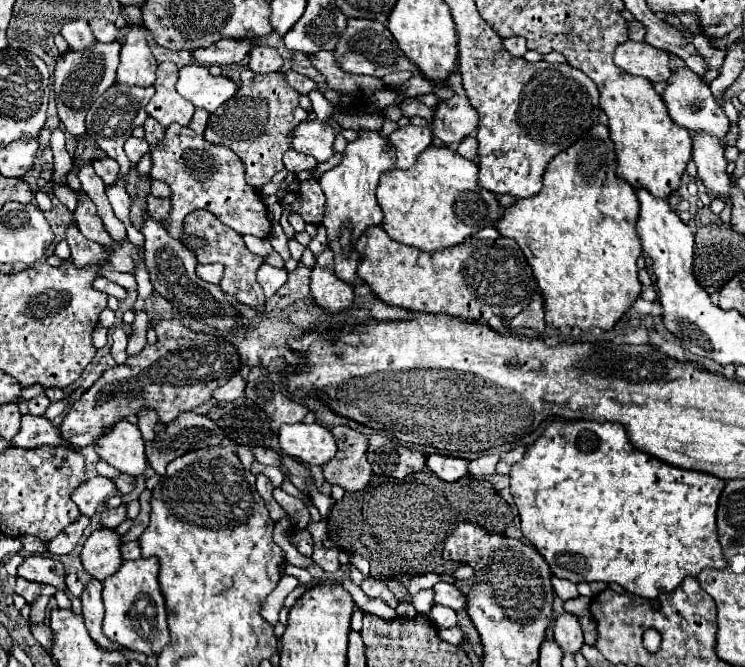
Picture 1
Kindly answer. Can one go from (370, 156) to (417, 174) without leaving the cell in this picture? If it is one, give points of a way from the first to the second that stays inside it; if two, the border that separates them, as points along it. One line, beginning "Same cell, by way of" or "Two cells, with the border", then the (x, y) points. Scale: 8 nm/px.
Two cells, with the border (381, 225), (383, 211), (379, 208), (379, 203), (377, 202), (376, 189), (382, 173), (396, 167)

